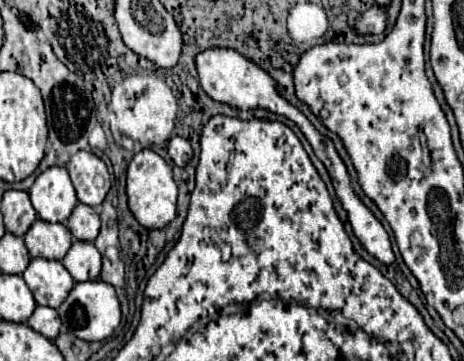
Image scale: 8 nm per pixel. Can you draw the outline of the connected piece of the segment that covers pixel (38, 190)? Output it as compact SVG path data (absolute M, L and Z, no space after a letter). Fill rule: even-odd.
M47 168L29 190L37 216L45 222L65 222L77 206L75 190L67 168Z

